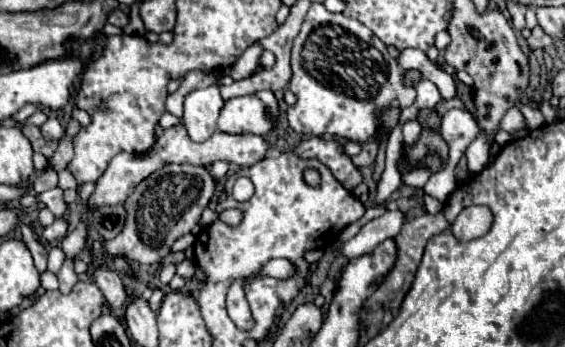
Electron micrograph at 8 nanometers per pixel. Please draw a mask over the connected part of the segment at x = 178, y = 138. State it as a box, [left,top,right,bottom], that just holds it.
[89,123,271,211]

